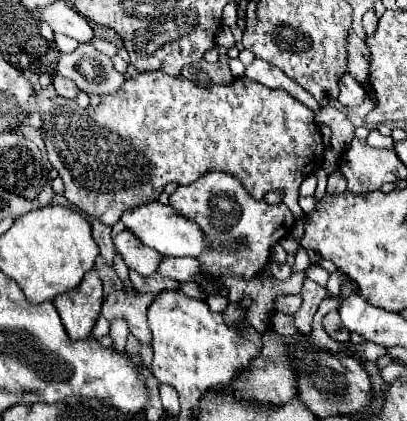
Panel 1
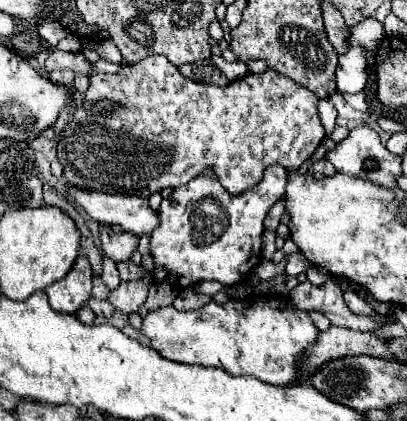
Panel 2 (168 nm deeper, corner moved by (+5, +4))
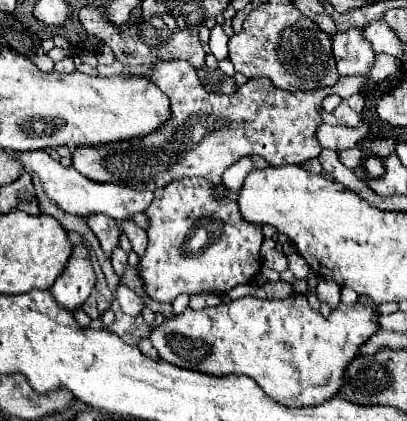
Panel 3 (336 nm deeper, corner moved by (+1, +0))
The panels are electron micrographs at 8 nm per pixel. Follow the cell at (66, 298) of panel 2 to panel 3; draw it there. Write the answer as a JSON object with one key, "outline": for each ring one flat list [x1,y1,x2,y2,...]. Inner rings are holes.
{"outline":[[83,244,73,246,73,254,69,258,67,268,55,280,55,288,51,294,59,306,73,312,83,306,95,286,95,270,89,258,89,252]]}

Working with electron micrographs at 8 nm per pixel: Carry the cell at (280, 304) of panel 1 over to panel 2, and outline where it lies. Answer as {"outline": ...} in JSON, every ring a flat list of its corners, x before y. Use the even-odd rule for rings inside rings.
{"outline":[[327,278,327,282,323,282,321,286,313,286,311,282,301,282,295,286,295,294,291,294,291,298,295,300,297,308,301,310,317,310,321,314,325,314,331,324,335,326,345,326,345,328,353,328,359,332,373,332,377,328,381,328,381,324,377,324,377,320,369,320,369,316,357,316,355,312,349,312,349,308,343,304,343,296,341,296,341,286,337,284,337,280]]}

